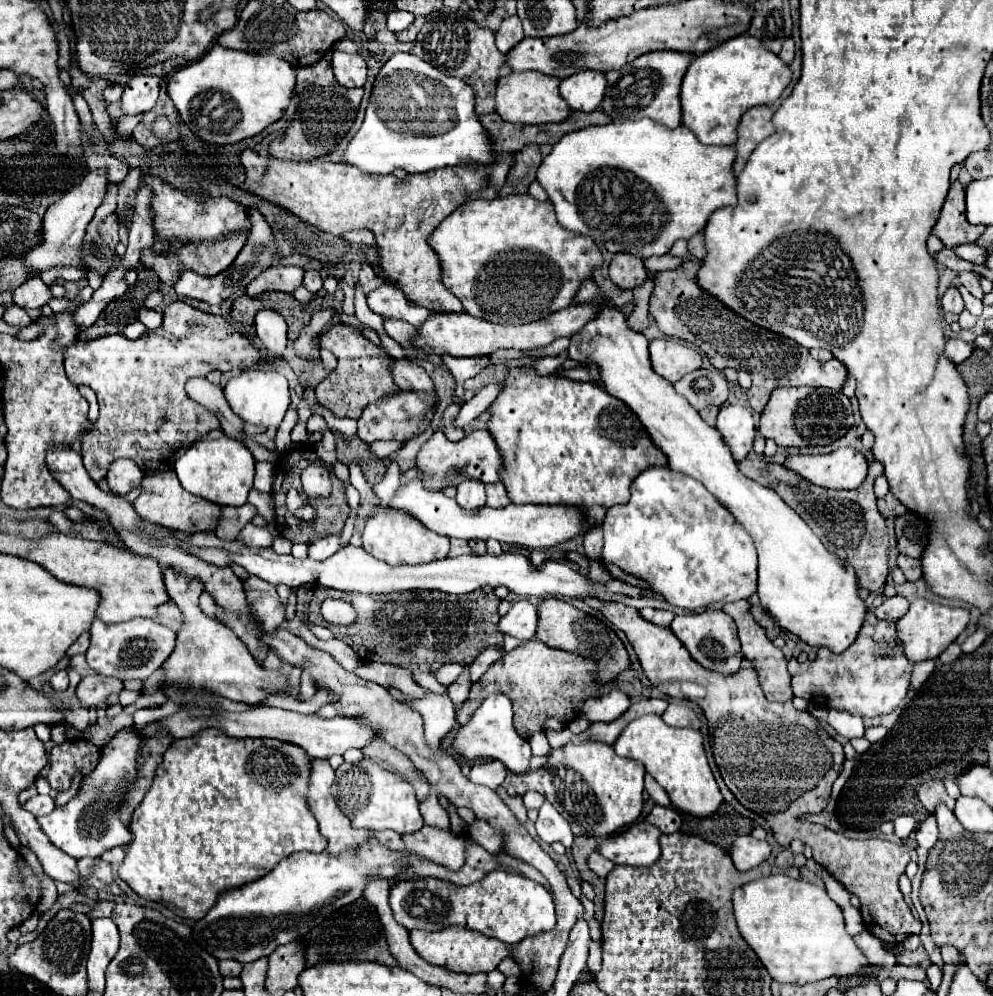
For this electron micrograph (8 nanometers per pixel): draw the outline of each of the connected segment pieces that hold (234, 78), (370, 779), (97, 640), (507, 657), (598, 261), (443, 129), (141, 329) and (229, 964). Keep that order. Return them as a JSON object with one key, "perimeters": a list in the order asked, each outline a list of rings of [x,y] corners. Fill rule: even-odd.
{"perimeters":[[[[216,44],[204,58],[178,68],[170,76],[168,96],[198,138],[214,144],[234,144],[282,118],[294,82],[296,70],[278,56],[256,56]]],[[[362,760],[360,764],[344,762],[336,770],[332,796],[338,808],[350,818],[354,828],[394,830],[398,834],[412,834],[424,826],[422,814],[418,810],[418,800],[414,796],[414,788],[368,760]]],[[[94,618],[90,636],[92,636],[90,648],[86,650],[88,666],[96,670],[100,676],[116,676],[120,680],[126,678],[146,680],[172,654],[176,640],[176,634],[172,630],[152,622],[150,618],[134,618],[118,624],[104,624],[102,620]]],[[[528,640],[518,648],[514,648],[512,652],[506,652],[494,664],[490,664],[484,676],[472,684],[468,700],[456,710],[458,724],[466,724],[476,708],[476,702],[482,702],[492,692],[504,692],[512,700],[514,728],[522,738],[530,738],[532,734],[542,732],[546,718],[556,718],[560,724],[572,722],[578,716],[582,704],[588,698],[604,692],[604,686],[594,682],[594,660],[564,650],[554,650],[538,640]],[[590,674],[592,674],[592,690],[590,690]]],[[[514,194],[494,200],[468,200],[458,206],[428,238],[442,262],[442,282],[460,298],[464,310],[494,324],[526,324],[570,306],[584,280],[602,268],[602,252],[594,240],[566,232],[554,216],[550,200],[540,202],[526,194]]],[[[394,52],[374,80],[366,118],[348,142],[342,160],[362,172],[386,176],[396,168],[414,174],[442,166],[486,164],[494,156],[474,112],[474,92],[468,84],[438,72],[418,56]]],[[[136,320],[136,322],[132,322],[130,326],[126,326],[126,328],[124,328],[124,336],[126,336],[126,338],[130,338],[130,340],[140,338],[144,332],[146,332],[146,326],[144,326],[140,320]]],[[[220,960],[218,966],[220,966],[220,972],[222,972],[224,978],[228,978],[228,976],[238,976],[238,974],[242,972],[242,964],[236,962],[236,960]]]]}

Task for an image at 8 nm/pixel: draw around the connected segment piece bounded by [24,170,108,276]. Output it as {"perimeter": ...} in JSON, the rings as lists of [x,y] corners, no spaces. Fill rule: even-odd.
{"perimeter":[[[94,170],[78,186],[64,192],[58,202],[48,206],[48,210],[44,214],[44,234],[42,234],[44,240],[34,252],[24,256],[24,266],[28,272],[34,272],[36,276],[40,276],[42,272],[52,270],[52,268],[84,270],[84,266],[82,266],[84,234],[86,234],[86,228],[88,228],[96,208],[102,204],[102,198],[106,194],[106,186],[108,186],[106,170]]]}

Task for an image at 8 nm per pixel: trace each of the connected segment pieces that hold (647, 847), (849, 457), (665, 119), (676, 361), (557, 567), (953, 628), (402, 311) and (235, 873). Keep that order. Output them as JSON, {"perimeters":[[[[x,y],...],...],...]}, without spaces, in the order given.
{"perimeters":[[[[638,822],[628,830],[604,840],[598,852],[614,864],[652,866],[662,854],[660,836],[662,832],[658,826],[650,822]]],[[[838,448],[824,456],[786,456],[786,468],[824,488],[852,490],[868,476],[868,460],[856,448]]],[[[648,52],[646,56],[638,56],[634,64],[626,64],[626,68],[614,70],[606,74],[608,86],[606,86],[606,96],[600,104],[600,110],[608,114],[614,122],[626,122],[626,120],[636,120],[636,118],[650,118],[656,124],[664,128],[678,128],[680,126],[680,82],[688,70],[692,56],[686,56],[686,52]]],[[[656,338],[650,342],[650,362],[654,372],[668,382],[676,382],[684,374],[702,366],[702,358],[694,348],[672,338]]],[[[198,532],[190,540],[178,540],[182,548],[188,552],[194,552],[198,558],[216,564],[216,566],[226,566],[226,564],[240,564],[246,568],[250,574],[260,576],[262,580],[268,580],[270,584],[286,584],[290,588],[300,588],[304,584],[320,584],[326,588],[336,588],[336,590],[350,590],[350,592],[362,592],[362,594],[382,594],[382,592],[398,592],[398,590],[414,590],[414,588],[424,588],[424,590],[442,590],[448,594],[468,594],[474,592],[482,586],[506,586],[510,592],[518,596],[538,596],[538,598],[550,598],[550,596],[564,596],[570,600],[584,600],[584,598],[598,598],[600,594],[622,594],[628,598],[654,598],[646,594],[646,590],[620,582],[620,580],[610,580],[610,582],[594,582],[588,576],[580,574],[578,570],[572,570],[564,560],[546,560],[540,568],[534,568],[530,560],[522,554],[512,554],[504,552],[500,556],[456,556],[456,558],[442,558],[434,560],[428,564],[420,566],[388,566],[372,556],[368,556],[362,548],[346,546],[330,560],[316,562],[310,558],[298,560],[294,556],[280,556],[272,548],[246,548],[242,542],[226,542],[218,540],[216,534],[206,534]]],[[[916,598],[910,602],[910,610],[898,620],[898,638],[904,642],[904,654],[912,662],[938,658],[950,642],[958,638],[958,634],[966,628],[970,620],[970,612],[966,608],[950,608],[944,604],[932,604],[926,598]]],[[[388,282],[368,294],[368,306],[370,306],[370,310],[374,310],[376,314],[380,314],[384,318],[386,316],[400,318],[400,320],[410,322],[416,328],[422,322],[426,322],[426,318],[431,313],[426,308],[410,304],[408,298],[404,296],[404,292]]],[[[206,730],[198,736],[192,738],[182,738],[182,740],[174,740],[172,746],[166,750],[162,764],[156,768],[154,780],[150,790],[146,792],[144,800],[136,806],[134,814],[132,814],[132,822],[130,822],[130,830],[134,834],[134,840],[130,842],[130,846],[126,848],[126,858],[118,868],[118,876],[140,896],[146,900],[154,900],[154,902],[164,902],[172,908],[174,914],[182,916],[182,918],[192,918],[198,920],[204,916],[204,912],[208,912],[208,908],[216,902],[218,894],[228,890],[228,888],[236,888],[240,884],[248,884],[264,874],[268,874],[274,864],[278,864],[282,858],[294,854],[294,852],[324,852],[326,850],[326,838],[318,832],[318,822],[314,818],[314,814],[310,812],[308,806],[308,786],[310,786],[310,766],[312,766],[312,758],[304,748],[298,748],[296,744],[286,744],[282,740],[274,740],[274,738],[246,738],[246,740],[232,740],[228,738],[224,732],[220,730]]]]}

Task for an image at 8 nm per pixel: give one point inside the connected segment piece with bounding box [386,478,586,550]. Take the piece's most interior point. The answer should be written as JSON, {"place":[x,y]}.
{"place":[531,525]}

